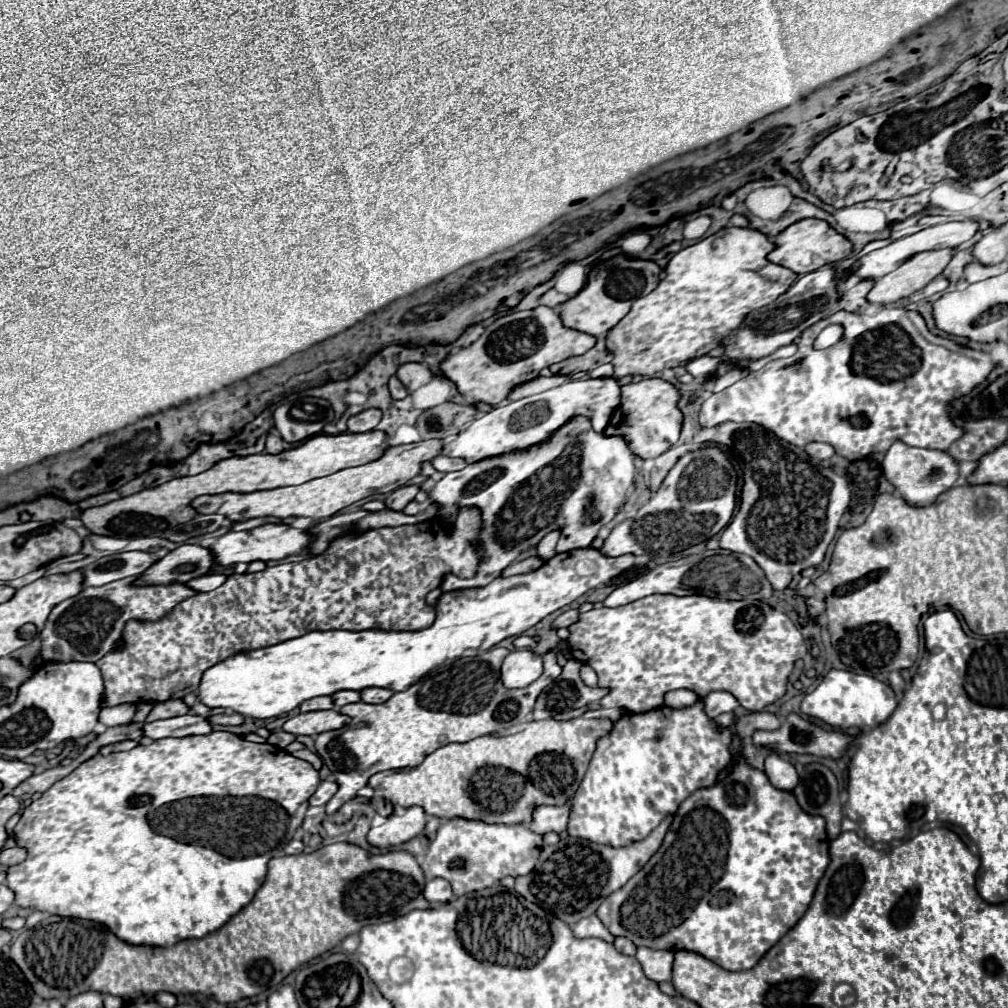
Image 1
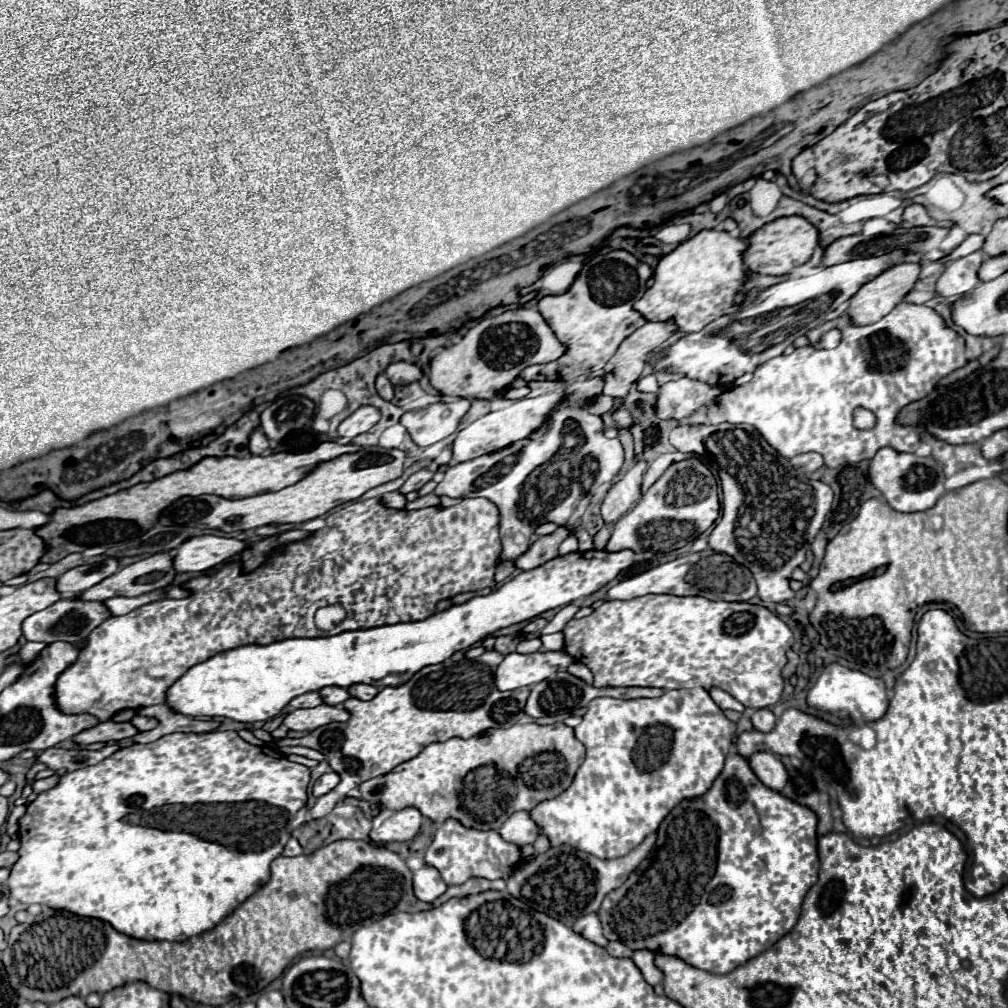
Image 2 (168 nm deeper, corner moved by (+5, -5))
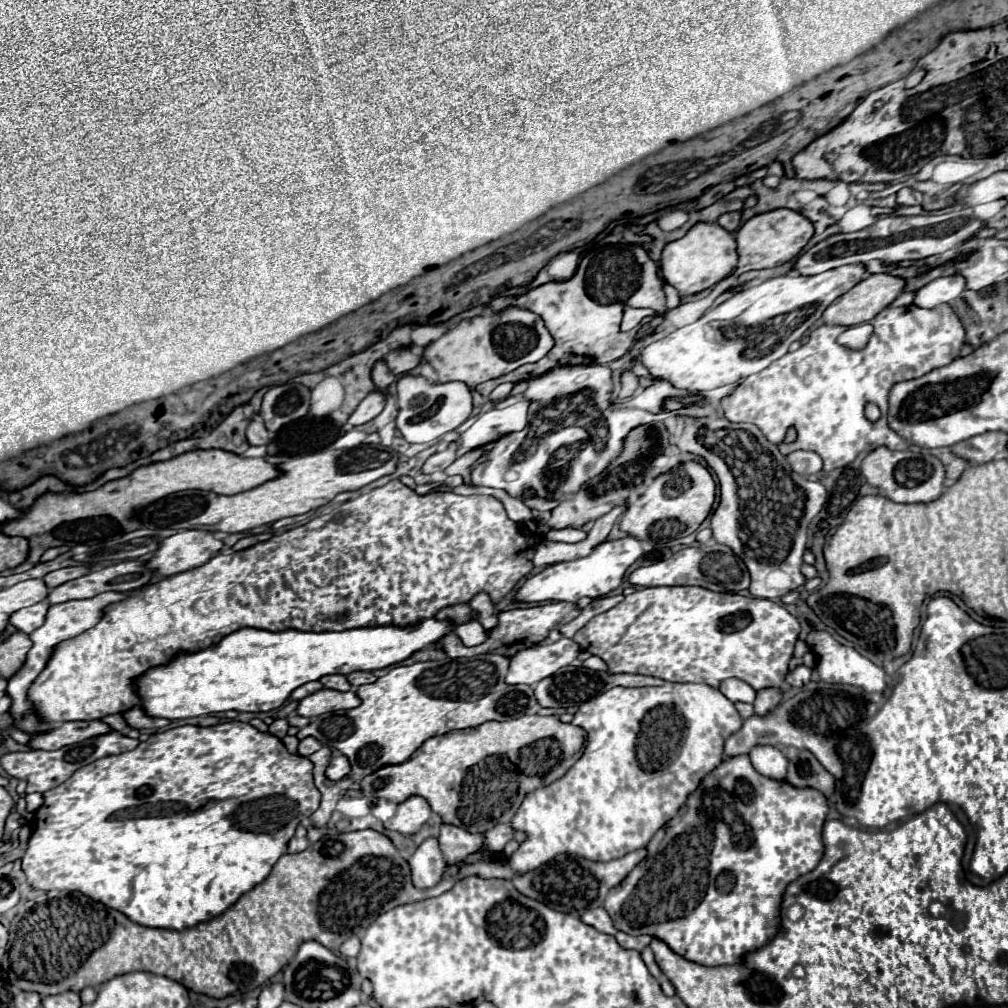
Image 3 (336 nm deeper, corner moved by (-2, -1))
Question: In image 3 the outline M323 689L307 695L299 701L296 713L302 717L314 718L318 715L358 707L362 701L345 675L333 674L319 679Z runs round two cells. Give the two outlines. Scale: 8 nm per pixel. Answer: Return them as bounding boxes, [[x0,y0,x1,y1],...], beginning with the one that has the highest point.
[[319,674,353,692],[296,689,362,718]]

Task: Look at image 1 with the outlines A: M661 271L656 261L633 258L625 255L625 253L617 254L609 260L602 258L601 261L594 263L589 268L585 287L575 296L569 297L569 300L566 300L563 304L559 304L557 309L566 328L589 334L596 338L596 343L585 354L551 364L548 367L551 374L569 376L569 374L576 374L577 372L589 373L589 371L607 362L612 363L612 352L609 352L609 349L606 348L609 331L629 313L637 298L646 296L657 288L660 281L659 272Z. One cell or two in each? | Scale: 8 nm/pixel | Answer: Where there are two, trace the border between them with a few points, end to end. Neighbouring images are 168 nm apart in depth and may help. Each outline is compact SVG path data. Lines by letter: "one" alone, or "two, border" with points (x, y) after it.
A: one

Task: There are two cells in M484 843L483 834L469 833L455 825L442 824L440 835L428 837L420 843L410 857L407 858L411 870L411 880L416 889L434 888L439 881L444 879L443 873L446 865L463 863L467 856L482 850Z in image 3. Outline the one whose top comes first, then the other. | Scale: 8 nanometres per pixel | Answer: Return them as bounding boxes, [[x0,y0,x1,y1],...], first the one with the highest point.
[[437,824,483,864],[407,836,448,889]]

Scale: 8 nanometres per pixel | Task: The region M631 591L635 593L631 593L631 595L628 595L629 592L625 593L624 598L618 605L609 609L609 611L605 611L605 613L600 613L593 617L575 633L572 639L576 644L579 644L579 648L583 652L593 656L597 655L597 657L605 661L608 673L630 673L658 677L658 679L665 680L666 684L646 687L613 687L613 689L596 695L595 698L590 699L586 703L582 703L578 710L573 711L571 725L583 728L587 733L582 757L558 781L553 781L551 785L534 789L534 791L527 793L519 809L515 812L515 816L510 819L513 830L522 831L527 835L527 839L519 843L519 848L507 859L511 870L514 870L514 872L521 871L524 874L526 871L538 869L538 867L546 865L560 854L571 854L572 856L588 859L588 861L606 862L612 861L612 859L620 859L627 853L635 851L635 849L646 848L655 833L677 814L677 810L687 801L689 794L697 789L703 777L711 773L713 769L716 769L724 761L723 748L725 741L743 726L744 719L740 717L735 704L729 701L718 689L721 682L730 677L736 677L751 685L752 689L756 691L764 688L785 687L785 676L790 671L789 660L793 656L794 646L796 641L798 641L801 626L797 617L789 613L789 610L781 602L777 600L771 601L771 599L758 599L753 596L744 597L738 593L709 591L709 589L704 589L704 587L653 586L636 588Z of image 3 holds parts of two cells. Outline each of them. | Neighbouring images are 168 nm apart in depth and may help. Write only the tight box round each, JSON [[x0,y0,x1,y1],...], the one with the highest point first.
[[572,587,801,691],[507,683,743,874]]

